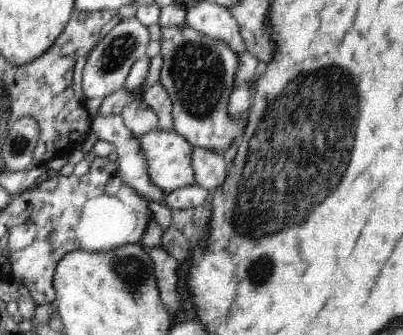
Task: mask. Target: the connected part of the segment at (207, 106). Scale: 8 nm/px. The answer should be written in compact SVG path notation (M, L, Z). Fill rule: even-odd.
M187 24L161 27L161 52L163 65L160 71L160 81L167 89L172 102L173 131L181 134L193 147L205 148L215 153L225 153L234 142L239 140L245 131L246 114L233 117L229 115L229 96L235 86L235 70L239 57L237 53L223 40L208 37L202 32L189 27Z

